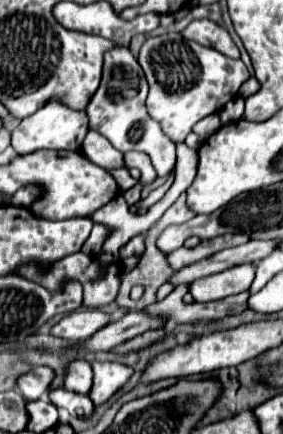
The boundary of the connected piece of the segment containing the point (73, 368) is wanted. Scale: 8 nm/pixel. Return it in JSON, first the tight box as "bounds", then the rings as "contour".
{"bounds":[63,359,91,395],"contour":[[[83,359],[71,361],[67,365],[67,369],[65,369],[63,383],[65,383],[67,391],[87,395],[87,391],[91,389],[91,365],[87,361],[83,361]]]}

